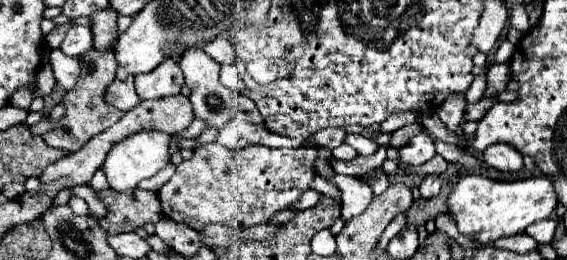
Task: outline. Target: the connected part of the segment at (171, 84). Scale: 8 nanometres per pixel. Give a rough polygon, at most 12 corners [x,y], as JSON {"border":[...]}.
{"border":[[174,60],[136,76],[140,100],[180,94],[184,74]]}

